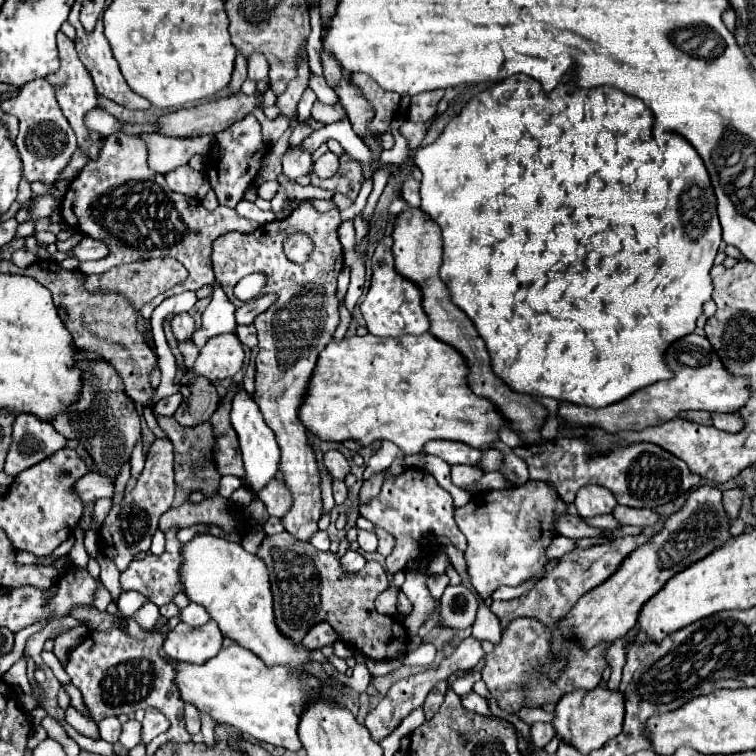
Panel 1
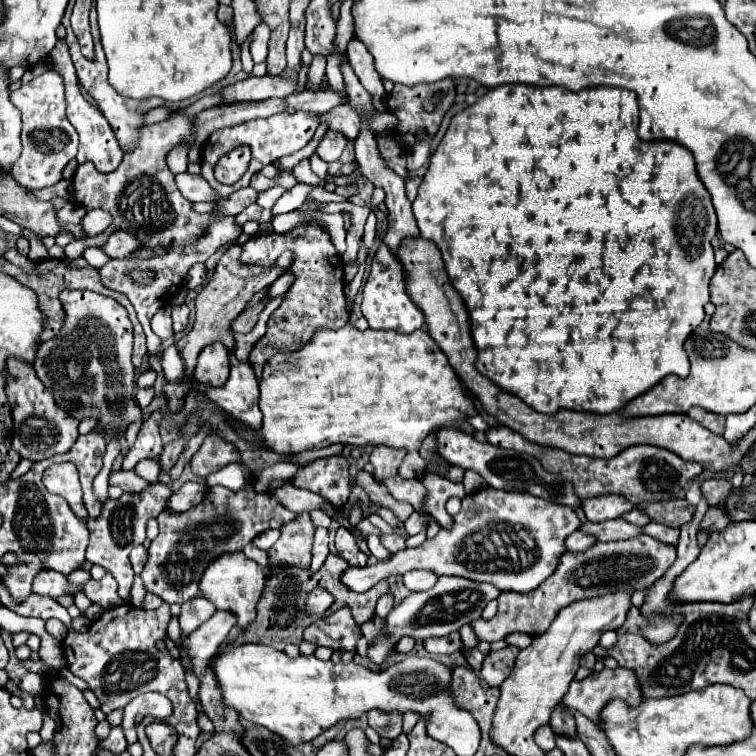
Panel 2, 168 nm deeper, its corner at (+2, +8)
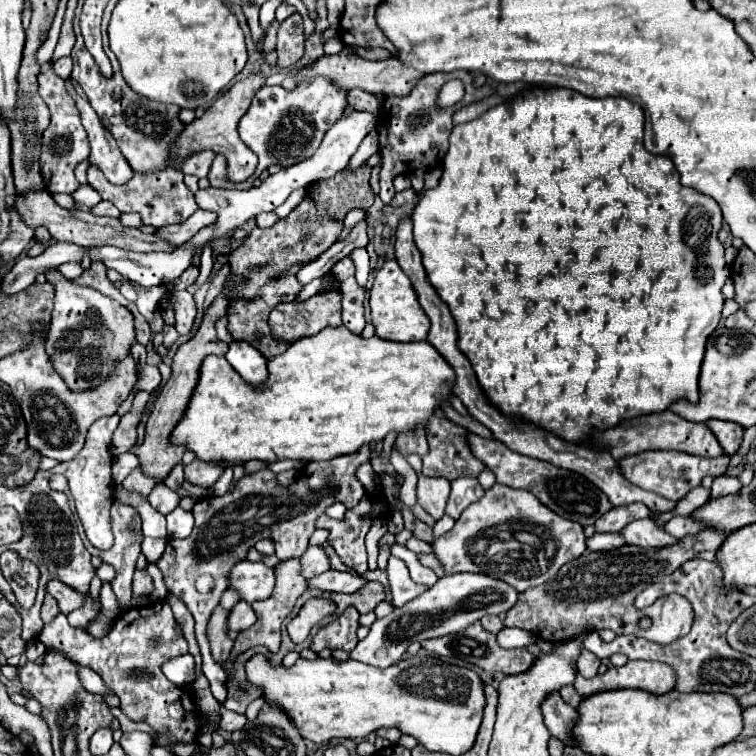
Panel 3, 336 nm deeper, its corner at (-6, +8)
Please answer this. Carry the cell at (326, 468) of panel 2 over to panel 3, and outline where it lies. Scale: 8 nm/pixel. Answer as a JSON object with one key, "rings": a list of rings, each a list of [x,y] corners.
{"rings":[[[365,445],[357,449],[357,453],[335,457],[333,461],[311,461],[299,471],[297,481],[289,487],[281,487],[275,479],[275,473],[271,473],[269,469],[245,475],[235,485],[235,493],[229,491],[221,497],[199,499],[193,507],[193,533],[185,539],[167,541],[157,567],[163,573],[167,589],[187,605],[197,621],[197,643],[203,655],[203,673],[209,679],[211,693],[219,703],[223,703],[227,697],[227,673],[213,661],[205,629],[209,613],[217,607],[221,593],[227,589],[229,569],[237,561],[243,561],[247,557],[247,551],[265,537],[271,537],[275,541],[279,559],[301,557],[309,547],[309,537],[315,531],[315,521],[329,505],[341,501],[347,509],[353,509],[365,497],[365,489],[355,471],[361,463],[369,461],[369,457],[371,449],[369,445]]]}

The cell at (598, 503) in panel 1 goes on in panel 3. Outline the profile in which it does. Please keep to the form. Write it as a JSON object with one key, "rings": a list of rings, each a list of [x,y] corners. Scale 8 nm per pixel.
{"rings":[[[633,503],[633,505],[623,505],[623,507],[613,507],[609,509],[609,513],[605,513],[605,517],[599,517],[595,521],[595,529],[599,533],[619,533],[627,523],[635,521],[635,519],[643,519],[649,515],[649,509],[641,503]]]}

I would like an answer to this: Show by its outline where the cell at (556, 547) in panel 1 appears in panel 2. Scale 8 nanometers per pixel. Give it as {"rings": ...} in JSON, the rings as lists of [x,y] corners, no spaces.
{"rings":[[[575,531],[575,533],[571,533],[567,537],[567,543],[565,545],[567,545],[569,551],[585,551],[585,549],[593,547],[595,543],[597,543],[597,539],[593,535],[589,535],[585,531]]]}

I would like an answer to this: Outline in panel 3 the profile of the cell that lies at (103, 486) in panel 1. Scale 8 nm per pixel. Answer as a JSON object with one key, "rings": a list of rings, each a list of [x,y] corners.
{"rings":[[[161,483],[161,485],[155,485],[153,487],[153,491],[149,493],[149,503],[151,503],[151,507],[155,507],[159,513],[163,513],[163,515],[167,515],[171,509],[175,509],[177,505],[179,505],[179,493],[175,493],[175,491],[171,491],[165,483]]]}

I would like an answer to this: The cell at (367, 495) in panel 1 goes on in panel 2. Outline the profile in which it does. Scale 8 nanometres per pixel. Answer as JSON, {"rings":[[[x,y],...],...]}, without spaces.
{"rings":[[[375,447],[371,453],[371,463],[375,467],[377,479],[387,479],[397,475],[397,467],[407,455],[407,449],[393,449],[393,447]]]}

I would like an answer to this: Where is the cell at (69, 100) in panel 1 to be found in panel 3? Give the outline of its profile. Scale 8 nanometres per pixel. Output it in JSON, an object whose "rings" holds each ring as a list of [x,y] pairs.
{"rings":[[[67,79],[65,85],[67,85],[69,95],[75,99],[75,105],[77,105],[77,109],[81,113],[81,119],[83,119],[83,127],[89,135],[89,145],[91,145],[89,163],[97,165],[111,183],[115,183],[115,185],[127,183],[131,179],[133,169],[125,161],[123,153],[117,149],[117,143],[113,141],[113,135],[101,125],[101,119],[97,117],[97,113],[89,105],[89,101],[77,95],[71,79]]]}

